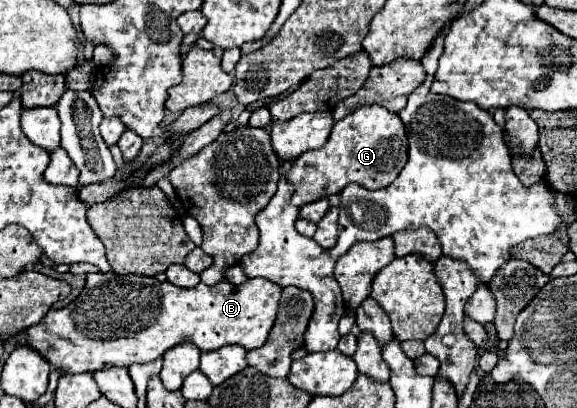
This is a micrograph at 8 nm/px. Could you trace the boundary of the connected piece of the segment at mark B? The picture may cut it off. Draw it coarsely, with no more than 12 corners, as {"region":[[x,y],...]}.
{"region":[[87,274],[23,330],[61,372],[265,344],[281,288]]}

